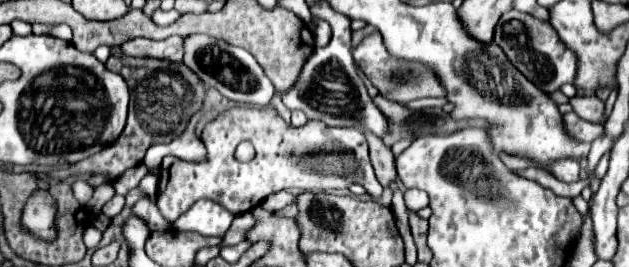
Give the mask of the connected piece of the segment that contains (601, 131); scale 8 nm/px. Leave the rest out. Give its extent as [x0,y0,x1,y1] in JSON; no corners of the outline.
[563,112,605,142]

